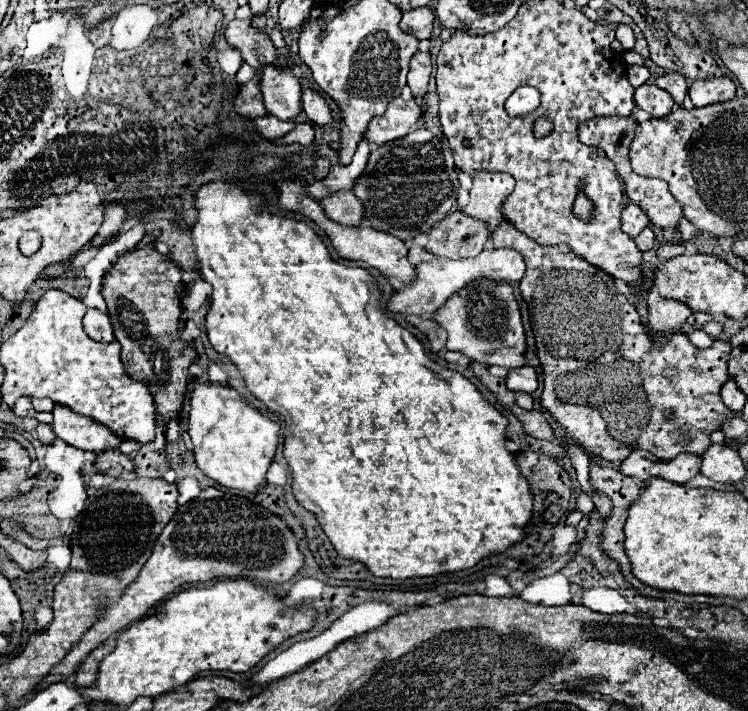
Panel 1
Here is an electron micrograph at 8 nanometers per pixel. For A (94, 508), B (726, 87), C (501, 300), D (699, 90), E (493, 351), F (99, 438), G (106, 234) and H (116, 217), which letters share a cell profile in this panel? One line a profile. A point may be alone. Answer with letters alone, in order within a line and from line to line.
A
B D
C E
F
G H

